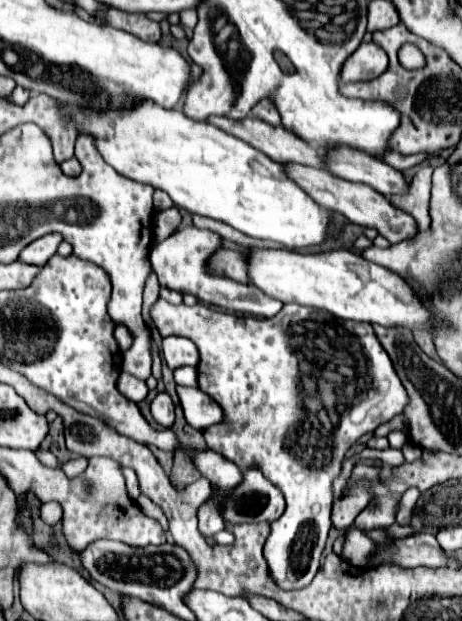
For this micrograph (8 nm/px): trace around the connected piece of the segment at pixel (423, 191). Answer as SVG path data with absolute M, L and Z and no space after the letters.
M429 165L421 167L409 185L409 193L405 197L391 197L393 205L397 205L399 209L405 209L407 213L411 213L417 219L417 223L421 225L421 231L425 231L429 227L427 209L429 209L431 173L433 173L433 167L429 167Z

